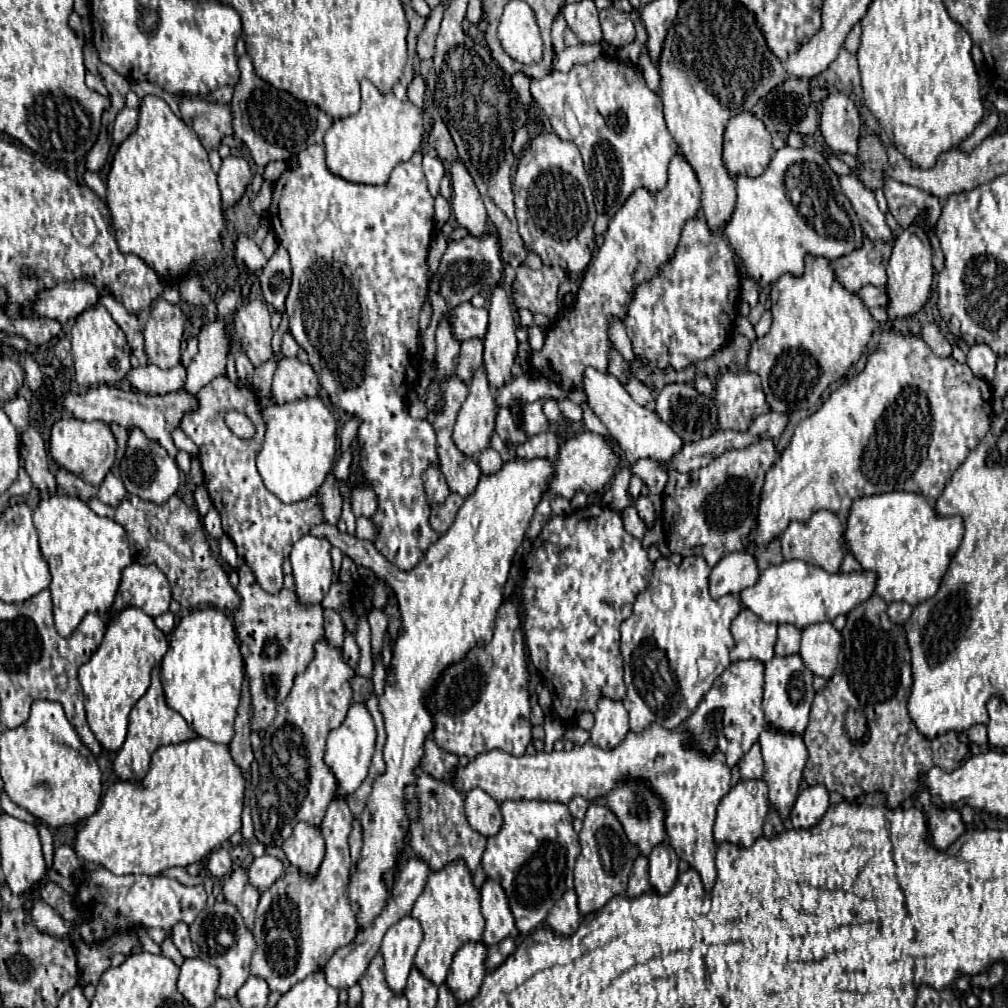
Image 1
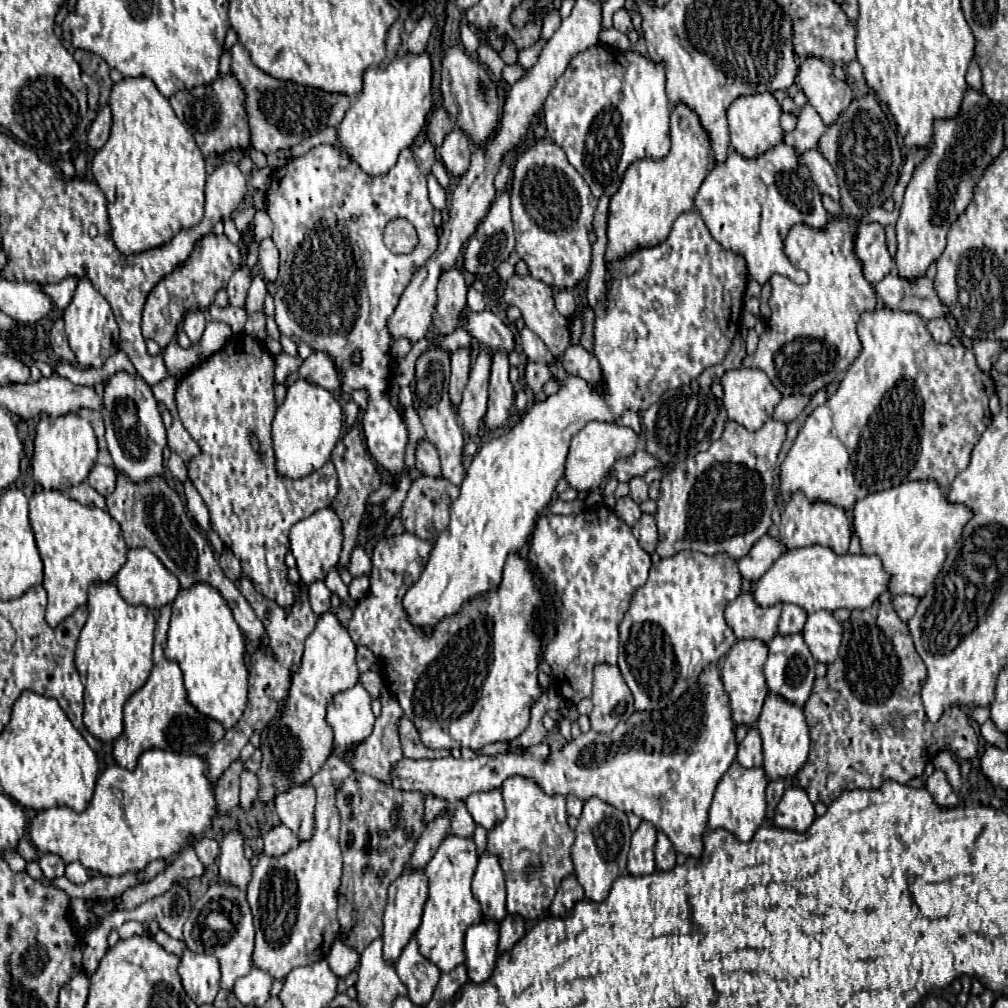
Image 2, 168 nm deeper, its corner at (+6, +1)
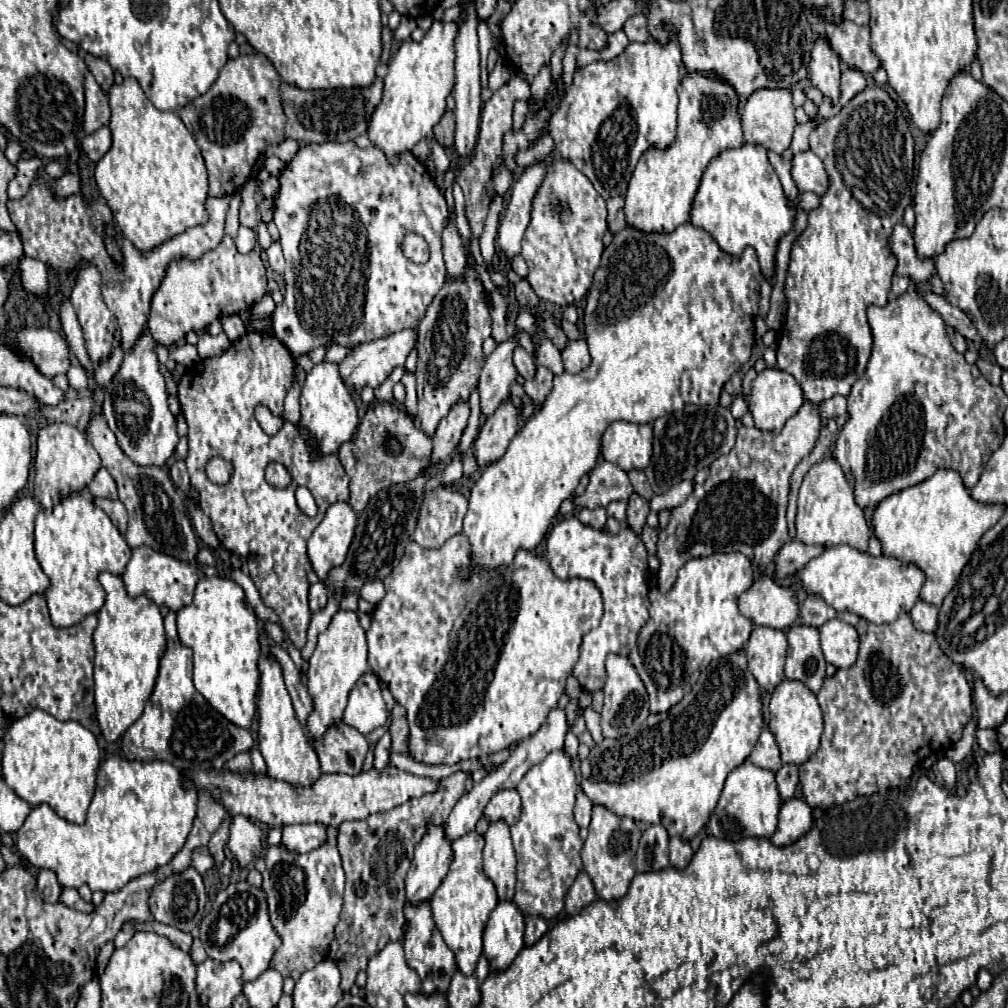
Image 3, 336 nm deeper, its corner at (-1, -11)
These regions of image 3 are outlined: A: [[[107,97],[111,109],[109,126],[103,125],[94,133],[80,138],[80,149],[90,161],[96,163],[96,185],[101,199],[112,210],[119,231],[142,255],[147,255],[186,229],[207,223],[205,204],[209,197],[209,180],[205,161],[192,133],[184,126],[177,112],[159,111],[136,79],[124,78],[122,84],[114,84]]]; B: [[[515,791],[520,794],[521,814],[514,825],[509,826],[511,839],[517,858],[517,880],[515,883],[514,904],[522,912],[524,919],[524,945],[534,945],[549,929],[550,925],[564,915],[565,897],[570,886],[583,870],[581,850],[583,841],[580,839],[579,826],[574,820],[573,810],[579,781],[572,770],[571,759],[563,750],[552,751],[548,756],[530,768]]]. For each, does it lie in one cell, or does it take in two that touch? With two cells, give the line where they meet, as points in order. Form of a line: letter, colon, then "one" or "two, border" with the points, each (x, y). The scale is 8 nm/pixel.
A: two, border (109, 126), (112, 139), (111, 144), (109, 149), (96, 163)
B: two, border (525, 917), (539, 915), (550, 924)

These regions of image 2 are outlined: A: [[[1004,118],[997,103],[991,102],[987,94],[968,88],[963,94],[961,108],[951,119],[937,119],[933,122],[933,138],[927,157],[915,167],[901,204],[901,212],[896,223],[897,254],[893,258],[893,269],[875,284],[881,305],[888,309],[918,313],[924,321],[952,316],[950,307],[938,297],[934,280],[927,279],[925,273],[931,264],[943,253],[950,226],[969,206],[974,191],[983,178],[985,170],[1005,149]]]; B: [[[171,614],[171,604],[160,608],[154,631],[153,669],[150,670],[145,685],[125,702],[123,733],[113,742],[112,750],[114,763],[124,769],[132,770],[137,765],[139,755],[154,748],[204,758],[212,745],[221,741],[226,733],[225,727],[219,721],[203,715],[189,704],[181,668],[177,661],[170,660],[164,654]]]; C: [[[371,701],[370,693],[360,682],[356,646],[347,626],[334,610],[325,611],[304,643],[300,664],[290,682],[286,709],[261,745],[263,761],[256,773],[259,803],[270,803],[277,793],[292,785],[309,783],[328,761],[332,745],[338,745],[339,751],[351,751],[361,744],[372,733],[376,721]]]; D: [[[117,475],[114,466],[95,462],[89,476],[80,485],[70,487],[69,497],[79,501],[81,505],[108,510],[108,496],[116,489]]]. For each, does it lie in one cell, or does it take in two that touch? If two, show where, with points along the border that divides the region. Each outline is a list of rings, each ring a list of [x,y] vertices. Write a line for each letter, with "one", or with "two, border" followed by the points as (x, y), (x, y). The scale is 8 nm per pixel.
A: two, border (893, 269), (906, 278), (923, 276)
B: one
C: two, border (359, 682), (349, 688), (340, 690), (328, 702), (325, 719), (332, 729), (334, 743)
D: two, border (85, 480), (96, 490), (106, 499)

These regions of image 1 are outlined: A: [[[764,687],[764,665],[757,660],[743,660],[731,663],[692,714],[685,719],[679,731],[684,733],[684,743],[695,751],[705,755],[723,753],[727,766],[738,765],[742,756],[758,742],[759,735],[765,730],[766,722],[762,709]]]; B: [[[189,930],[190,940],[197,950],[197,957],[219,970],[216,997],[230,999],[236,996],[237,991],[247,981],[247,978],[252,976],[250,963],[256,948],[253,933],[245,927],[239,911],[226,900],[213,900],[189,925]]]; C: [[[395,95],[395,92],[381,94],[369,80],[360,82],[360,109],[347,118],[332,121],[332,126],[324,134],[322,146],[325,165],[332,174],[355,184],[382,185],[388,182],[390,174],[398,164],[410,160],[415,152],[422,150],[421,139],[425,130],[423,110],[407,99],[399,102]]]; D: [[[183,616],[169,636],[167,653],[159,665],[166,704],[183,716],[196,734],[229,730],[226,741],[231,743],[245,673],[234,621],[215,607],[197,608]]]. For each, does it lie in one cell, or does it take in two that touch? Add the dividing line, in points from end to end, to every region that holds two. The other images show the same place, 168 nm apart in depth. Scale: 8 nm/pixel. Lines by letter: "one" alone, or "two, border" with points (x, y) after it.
A: one
B: one
C: one
D: one

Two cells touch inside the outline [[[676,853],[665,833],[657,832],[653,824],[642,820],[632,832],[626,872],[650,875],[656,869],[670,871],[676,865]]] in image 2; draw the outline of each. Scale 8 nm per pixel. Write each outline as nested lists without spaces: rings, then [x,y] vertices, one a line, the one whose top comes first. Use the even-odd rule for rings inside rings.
[[[641,821],[641,825],[632,832],[626,872],[631,875],[650,875],[656,871],[655,846],[658,832],[653,824]]]
[[[658,832],[655,846],[656,869],[661,871],[670,871],[670,869],[673,869],[676,865],[676,853],[669,837],[665,836],[665,833]]]

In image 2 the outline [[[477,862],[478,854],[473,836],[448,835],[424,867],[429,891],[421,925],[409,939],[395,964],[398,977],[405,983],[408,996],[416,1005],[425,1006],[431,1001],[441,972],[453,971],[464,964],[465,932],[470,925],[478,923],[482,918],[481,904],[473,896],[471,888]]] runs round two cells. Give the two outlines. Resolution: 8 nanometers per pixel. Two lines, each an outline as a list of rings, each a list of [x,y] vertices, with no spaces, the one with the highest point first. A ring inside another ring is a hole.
[[[448,835],[424,867],[429,891],[416,938],[422,956],[437,965],[441,972],[453,971],[464,964],[465,932],[470,925],[478,923],[482,918],[481,904],[473,896],[471,888],[477,862],[478,854],[473,836]]]
[[[416,934],[412,935],[401,951],[395,967],[398,977],[407,987],[411,1001],[416,1005],[427,1005],[441,978],[441,971],[432,961],[422,956]]]

